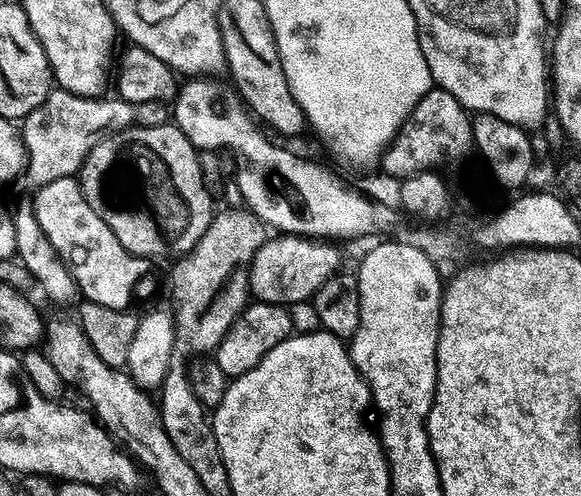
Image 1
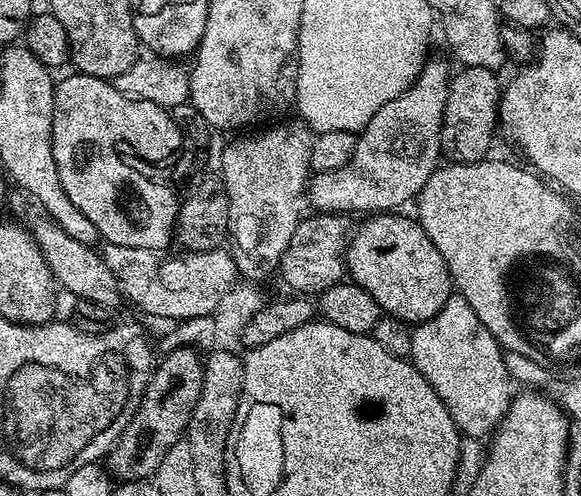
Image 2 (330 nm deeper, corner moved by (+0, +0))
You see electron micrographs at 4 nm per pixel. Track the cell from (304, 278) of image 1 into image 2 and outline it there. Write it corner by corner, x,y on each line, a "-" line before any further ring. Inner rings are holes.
404,214
369,215
368,221
351,233
346,268
351,283
365,288
378,302
381,313
415,326
434,318
454,295
454,289
446,262
419,219
400,215

